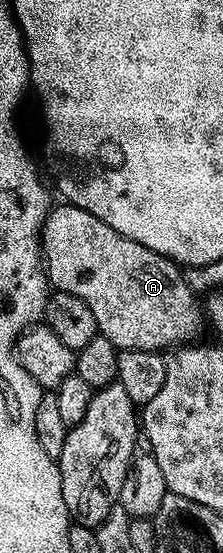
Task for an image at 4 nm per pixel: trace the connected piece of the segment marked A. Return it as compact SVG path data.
M61 202L50 207L49 217L41 228L41 254L47 269L47 279L56 291L75 294L91 306L95 314L98 333L106 336L119 350L147 350L161 352L169 350L178 342L193 342L198 339L203 328L203 308L199 296L189 289L180 267L172 260L161 256L155 250L111 230L107 222L99 222L95 214L79 210L79 206Z

